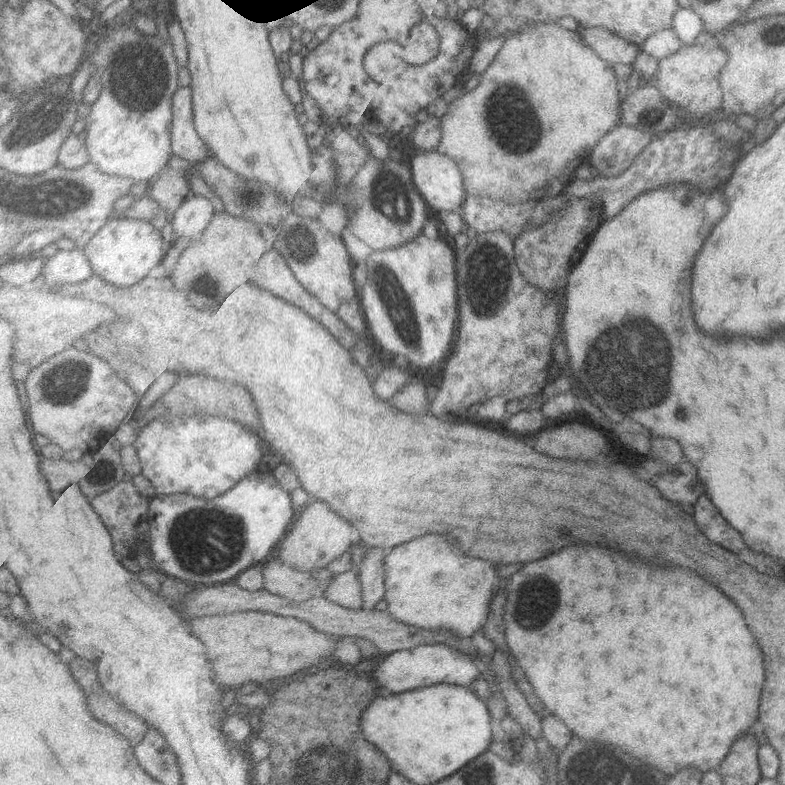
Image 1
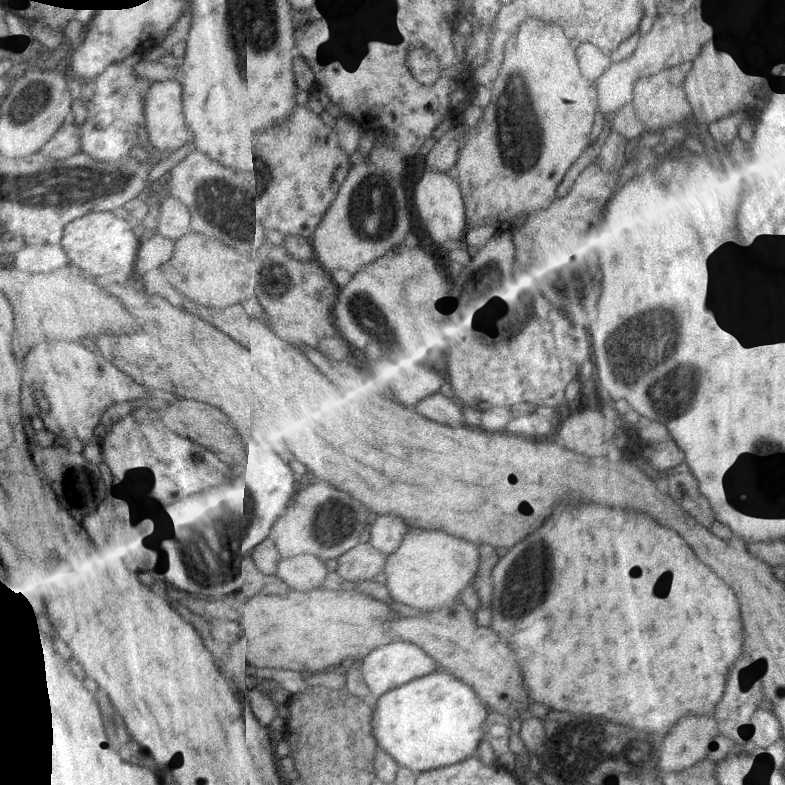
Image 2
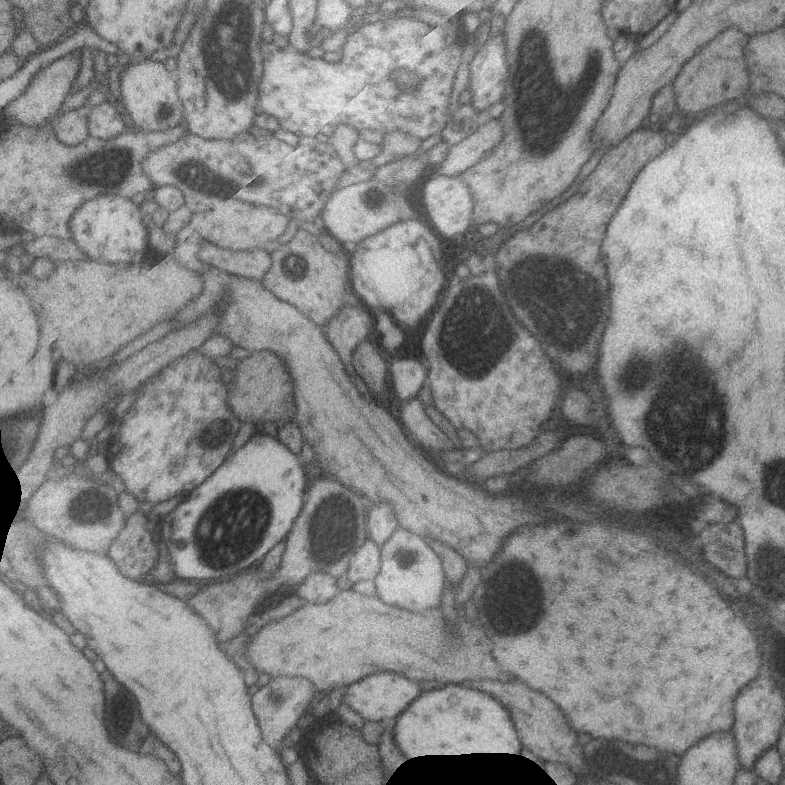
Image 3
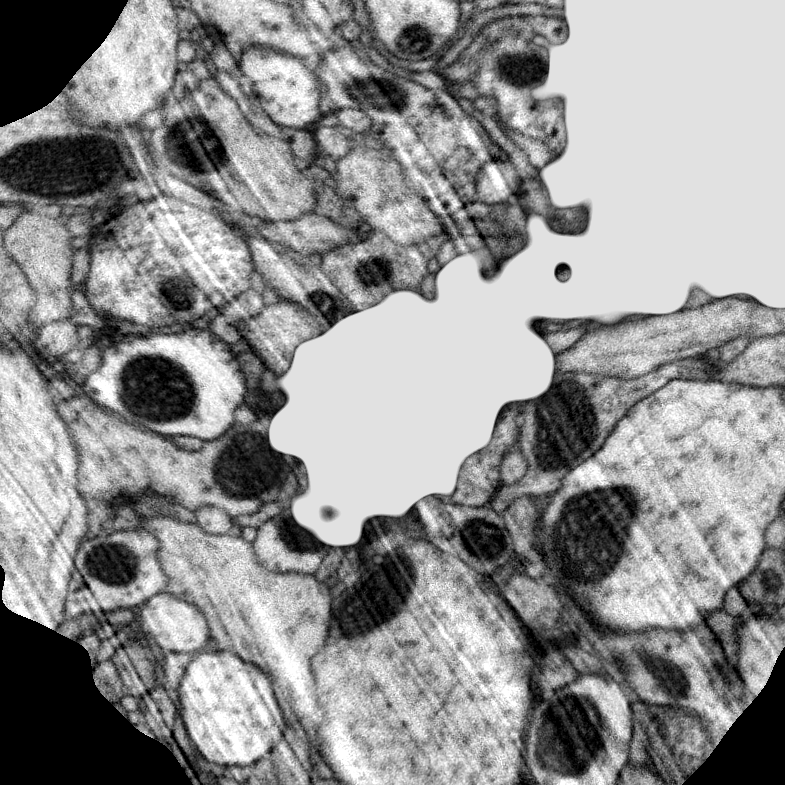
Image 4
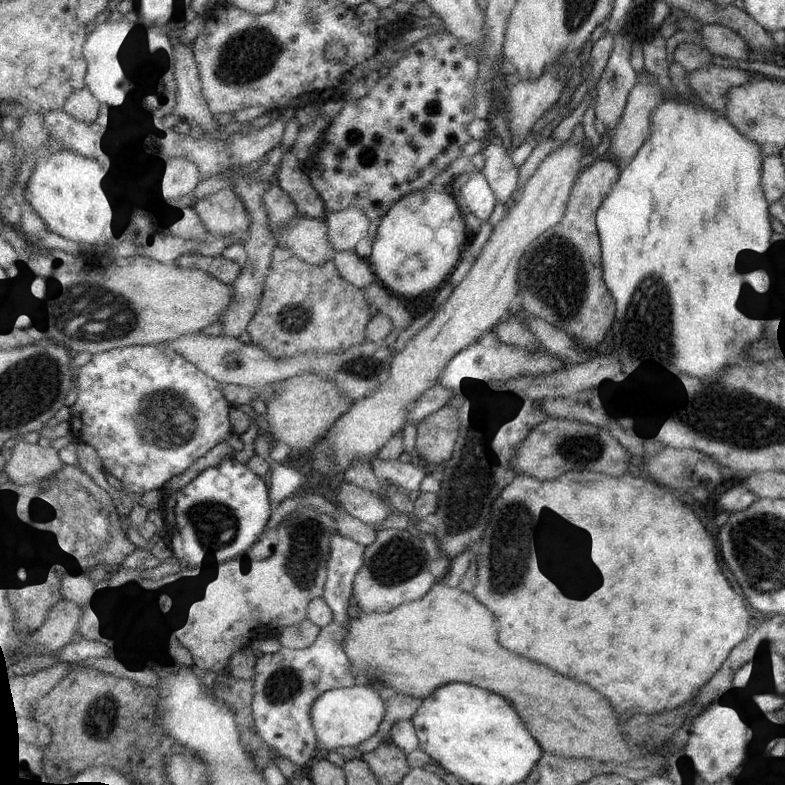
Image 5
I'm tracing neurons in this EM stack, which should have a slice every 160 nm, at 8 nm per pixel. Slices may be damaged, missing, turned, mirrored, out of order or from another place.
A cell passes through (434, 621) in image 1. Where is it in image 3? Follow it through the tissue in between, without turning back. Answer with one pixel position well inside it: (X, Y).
(412, 575)

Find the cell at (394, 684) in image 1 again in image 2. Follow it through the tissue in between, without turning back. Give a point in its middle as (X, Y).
(385, 669)

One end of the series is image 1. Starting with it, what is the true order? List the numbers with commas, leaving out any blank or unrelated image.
1, 2, 3, 4, 5

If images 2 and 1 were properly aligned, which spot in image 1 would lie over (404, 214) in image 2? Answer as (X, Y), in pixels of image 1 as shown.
(411, 187)

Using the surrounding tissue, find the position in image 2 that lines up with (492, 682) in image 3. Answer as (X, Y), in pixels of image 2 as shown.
(479, 660)

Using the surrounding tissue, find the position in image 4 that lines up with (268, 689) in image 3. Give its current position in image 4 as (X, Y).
(107, 551)

